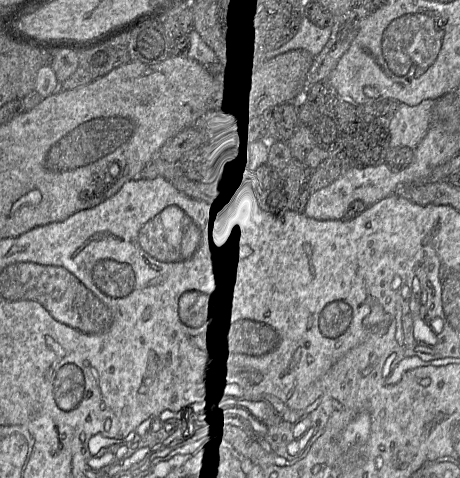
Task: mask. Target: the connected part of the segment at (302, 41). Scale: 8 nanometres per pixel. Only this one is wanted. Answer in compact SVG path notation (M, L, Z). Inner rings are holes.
M304 17L292 39L277 50L277 56L287 52L301 50L307 51L315 57L322 52L330 37L330 28L319 28Z

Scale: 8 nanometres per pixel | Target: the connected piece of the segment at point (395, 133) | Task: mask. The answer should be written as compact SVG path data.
M425 100L416 106L399 104L396 112L388 119L390 133L389 148L411 148L415 149L428 133L433 124L433 109L436 100Z

